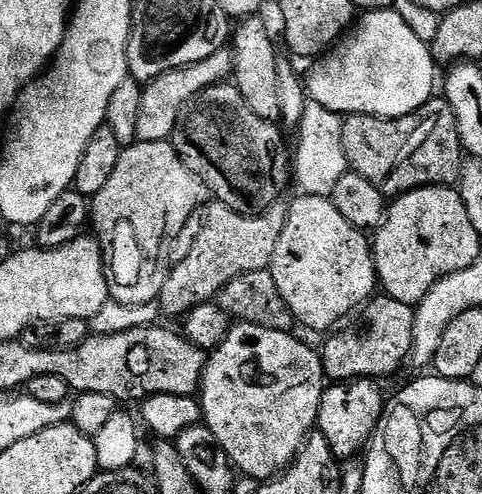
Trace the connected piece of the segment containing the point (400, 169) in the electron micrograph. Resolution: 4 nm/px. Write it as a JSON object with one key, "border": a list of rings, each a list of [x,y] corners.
{"border":[[[431,98],[424,104],[420,112],[422,120],[407,133],[406,140],[402,144],[394,143],[391,147],[384,140],[378,139],[388,127],[387,120],[378,119],[375,115],[345,116],[342,124],[342,141],[349,170],[360,173],[360,177],[372,181],[372,185],[376,185],[376,189],[380,189],[380,193],[387,197],[397,197],[418,187],[454,187],[462,175],[464,152],[454,110],[450,108],[449,103],[438,99]]]}

